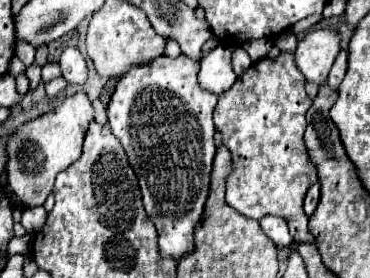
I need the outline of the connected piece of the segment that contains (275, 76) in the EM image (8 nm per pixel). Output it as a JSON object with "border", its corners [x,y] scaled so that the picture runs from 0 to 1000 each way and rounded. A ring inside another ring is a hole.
{"border":[[[759,187],[749,209],[705,209],[678,230],[635,302],[592,345],[581,381],[581,453],[597,475],[603,518],[624,540],[630,619],[614,640],[608,719],[641,763],[668,784],[700,791],[705,777],[759,777],[776,791],[797,871],[846,871],[846,842],[830,820],[830,770],[819,763],[819,712],[830,683],[862,647],[857,604],[835,568],[830,525],[819,511],[824,482],[824,410],[841,381],[841,353],[824,331],[824,281],[797,237],[792,187]]]}

